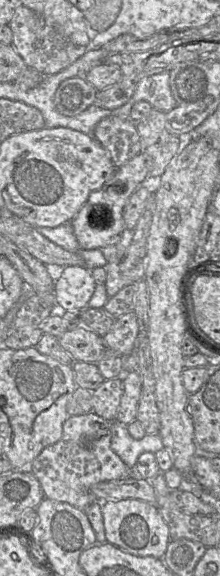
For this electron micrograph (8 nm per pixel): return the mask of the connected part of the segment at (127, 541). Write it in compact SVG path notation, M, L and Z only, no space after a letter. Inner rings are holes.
M137 499L101 503L105 537L108 543L131 555L164 557L170 542L169 528L156 505Z

